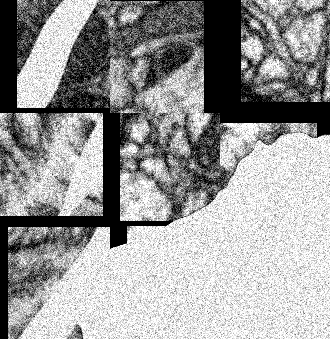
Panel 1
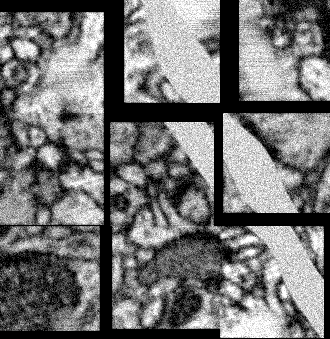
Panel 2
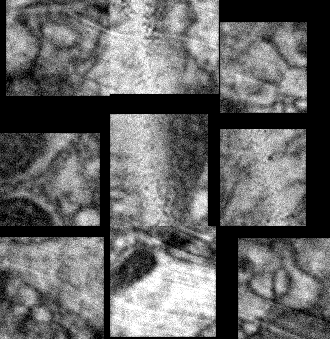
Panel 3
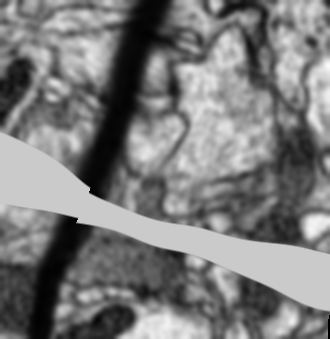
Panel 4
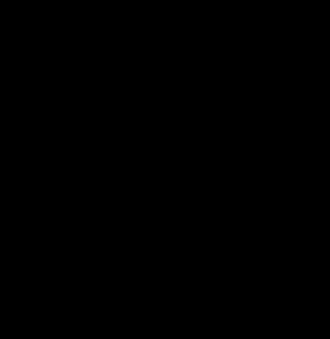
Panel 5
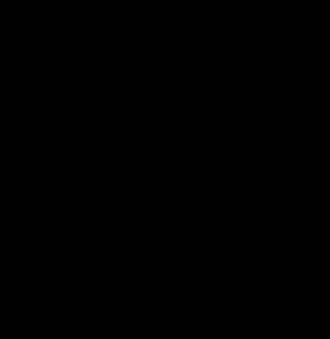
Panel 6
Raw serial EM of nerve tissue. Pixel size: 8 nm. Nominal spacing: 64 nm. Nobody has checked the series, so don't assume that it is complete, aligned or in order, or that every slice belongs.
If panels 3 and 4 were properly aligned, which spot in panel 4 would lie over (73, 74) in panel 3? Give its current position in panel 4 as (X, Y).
(145, 105)

